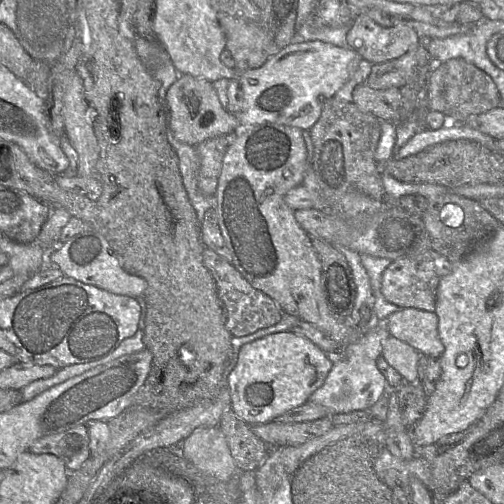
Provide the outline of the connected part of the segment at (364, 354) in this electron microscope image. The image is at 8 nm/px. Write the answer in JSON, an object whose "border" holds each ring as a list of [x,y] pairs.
{"border":[[[380,321],[377,326],[372,328],[360,340],[341,348],[342,357],[334,359],[333,366],[321,387],[314,391],[308,402],[327,407],[331,415],[347,413],[356,410],[369,409],[380,397],[388,392],[388,382],[376,365],[377,358],[382,354],[383,343],[390,336],[385,323]]]}

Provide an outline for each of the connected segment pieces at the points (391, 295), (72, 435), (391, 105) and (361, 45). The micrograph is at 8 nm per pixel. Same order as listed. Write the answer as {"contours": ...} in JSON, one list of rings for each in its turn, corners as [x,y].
{"contours":[[[[432,248],[414,257],[396,259],[383,272],[381,292],[388,302],[400,308],[434,312],[439,282],[442,277],[451,273],[452,267],[452,262]]],[[[81,424],[38,438],[28,451],[33,454],[53,454],[64,462],[69,472],[72,472],[80,469],[90,457],[89,439],[88,426]]],[[[364,82],[355,87],[352,102],[381,121],[398,123],[401,100],[402,95],[399,88],[376,90]]],[[[355,15],[347,42],[369,65],[398,59],[419,42],[416,31],[405,24],[383,27],[367,15]]]]}

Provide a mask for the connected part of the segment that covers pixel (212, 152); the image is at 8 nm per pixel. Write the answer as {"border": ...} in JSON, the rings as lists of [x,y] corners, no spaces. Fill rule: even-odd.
{"border":[[[218,136],[198,144],[195,148],[200,158],[198,188],[208,196],[216,193],[223,158],[230,145],[228,136]]]}

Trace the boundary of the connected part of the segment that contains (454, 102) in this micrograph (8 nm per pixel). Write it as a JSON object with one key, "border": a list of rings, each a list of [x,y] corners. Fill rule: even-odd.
{"border":[[[453,58],[443,63],[436,63],[446,66],[444,77],[443,97],[446,101],[446,116],[448,121],[444,127],[452,127],[455,124],[465,122],[469,117],[487,112],[500,105],[500,93],[493,79],[477,66],[462,58]]]}

